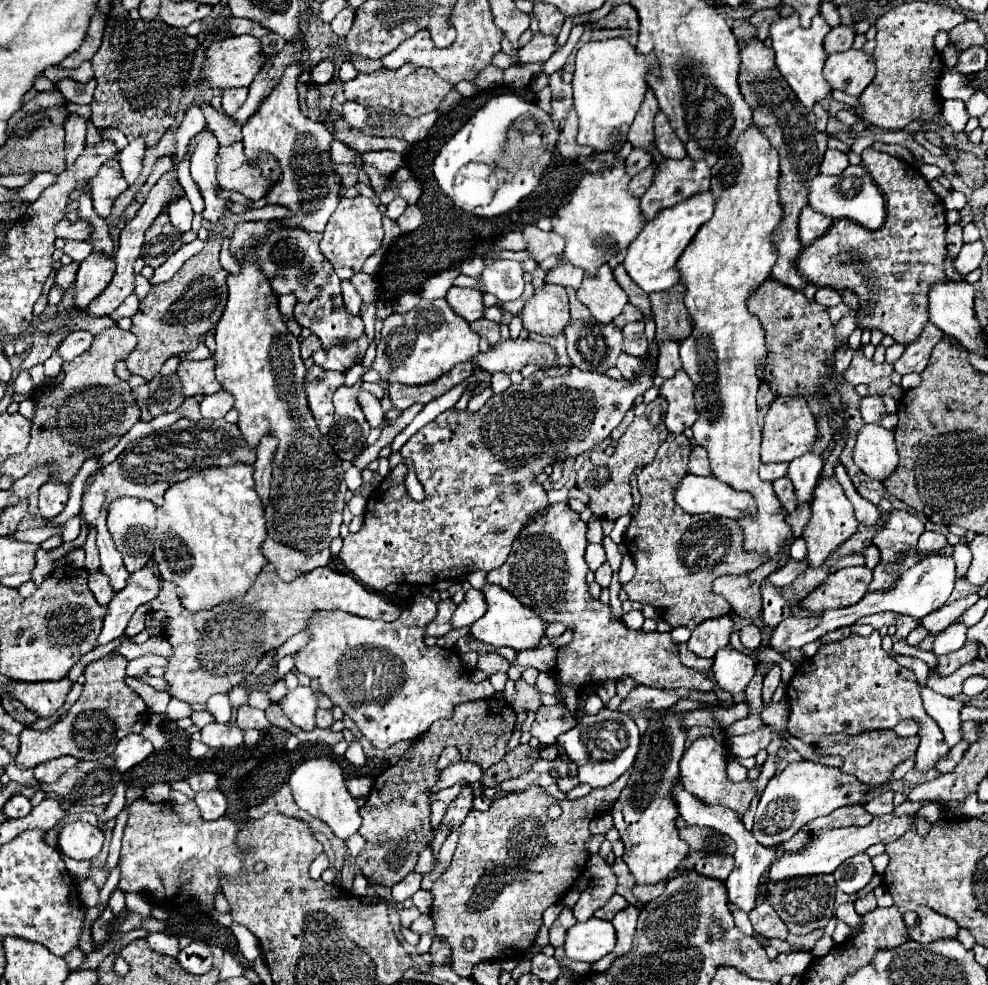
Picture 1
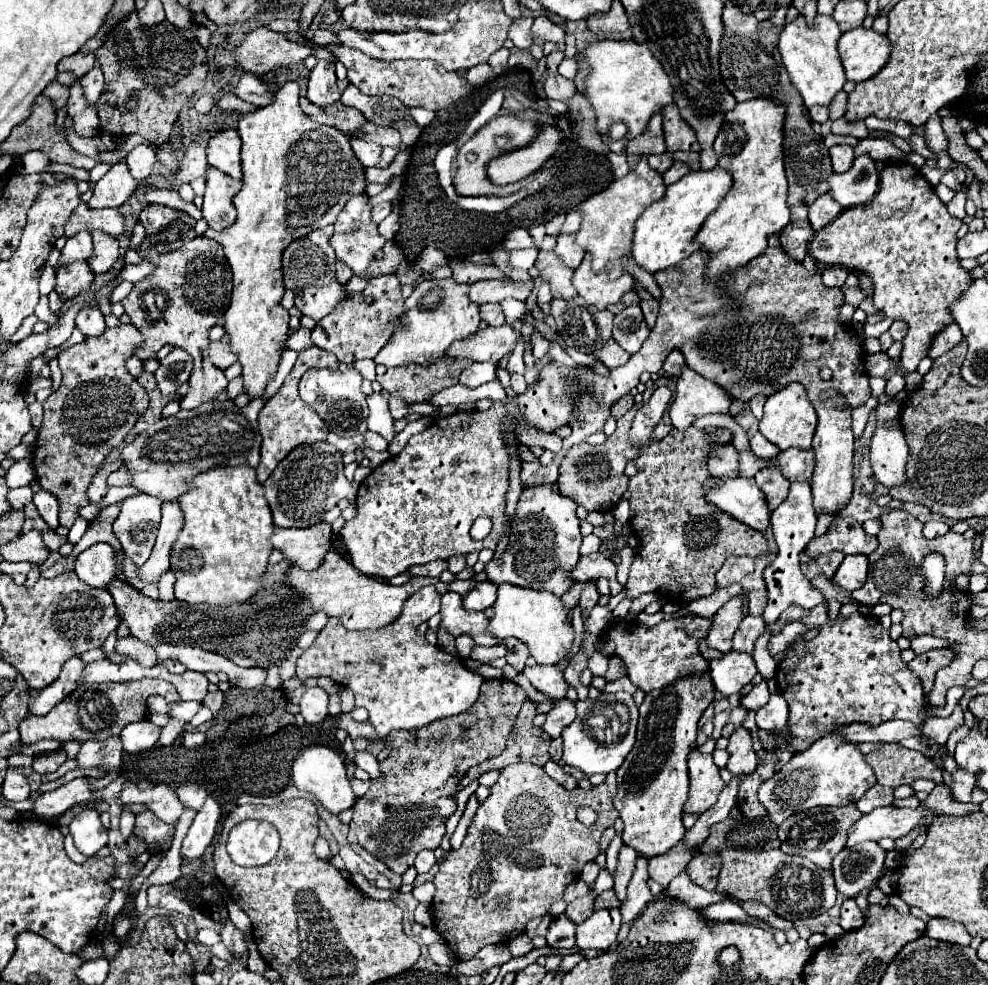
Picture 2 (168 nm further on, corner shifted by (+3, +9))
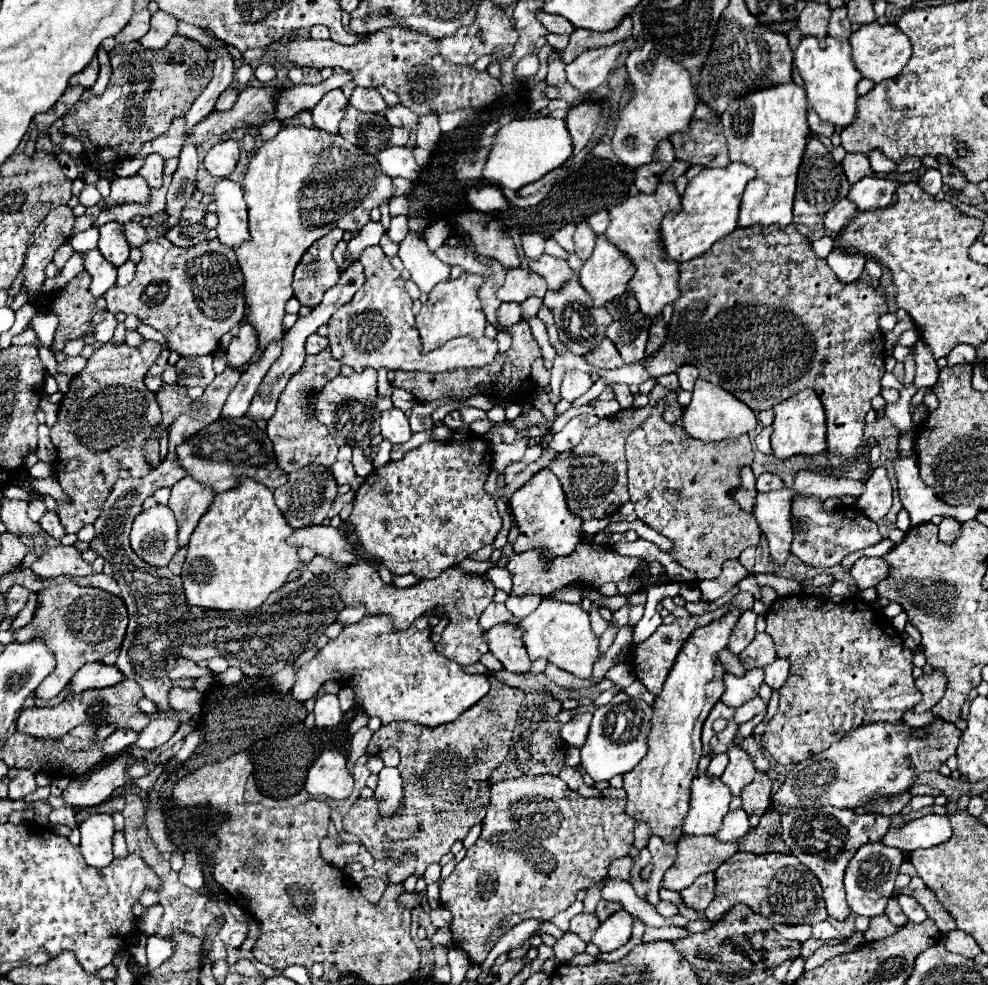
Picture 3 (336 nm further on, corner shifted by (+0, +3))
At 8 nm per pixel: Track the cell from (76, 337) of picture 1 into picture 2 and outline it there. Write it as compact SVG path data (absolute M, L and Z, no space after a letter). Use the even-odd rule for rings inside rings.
M81 309L77 315L77 329L85 337L97 337L105 331L105 319L99 309Z

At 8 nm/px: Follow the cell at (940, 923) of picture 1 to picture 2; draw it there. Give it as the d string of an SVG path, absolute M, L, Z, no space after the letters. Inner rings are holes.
M931 917L927 921L925 935L929 935L931 939L959 943L959 945L969 945L971 943L971 935L965 931L965 927L961 923L951 921L951 919L941 919L941 917Z

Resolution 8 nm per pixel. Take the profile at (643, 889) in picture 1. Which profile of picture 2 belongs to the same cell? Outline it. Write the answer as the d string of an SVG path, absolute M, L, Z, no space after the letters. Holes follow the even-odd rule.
M677 843L667 855L657 855L657 859L649 859L649 879L657 881L661 887L667 887L675 875L679 875L687 863L691 861L695 851L689 851L683 843Z

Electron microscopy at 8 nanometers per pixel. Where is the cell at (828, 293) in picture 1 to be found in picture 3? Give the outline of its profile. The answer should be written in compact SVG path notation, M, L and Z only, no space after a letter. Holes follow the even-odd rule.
M834 249L826 257L826 261L832 267L832 271L838 275L838 279L844 283L856 281L864 269L864 263L866 263L866 259L860 253L844 253L842 249Z

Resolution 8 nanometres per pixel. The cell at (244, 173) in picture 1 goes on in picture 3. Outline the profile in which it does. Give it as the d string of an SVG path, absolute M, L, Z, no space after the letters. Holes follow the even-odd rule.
M222 141L206 153L204 167L210 175L218 179L228 177L238 163L238 153L240 153L240 145L236 141Z

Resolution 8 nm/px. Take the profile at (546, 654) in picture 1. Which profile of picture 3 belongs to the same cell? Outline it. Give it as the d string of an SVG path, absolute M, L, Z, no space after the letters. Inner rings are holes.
M512 623L496 625L490 631L486 631L484 637L490 645L490 653L496 659L500 659L504 669L514 671L514 673L530 671L532 661L526 653L526 647L520 637L520 629L516 629L516 625L512 625Z

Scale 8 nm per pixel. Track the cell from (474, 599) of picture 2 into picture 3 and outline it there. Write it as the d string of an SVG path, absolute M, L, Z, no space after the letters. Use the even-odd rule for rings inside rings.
M492 601L492 603L484 609L484 613L482 613L482 617L480 617L480 627L482 627L482 629L490 629L492 625L504 625L504 623L508 623L510 619L512 619L512 613L510 613L510 611L506 613L506 605Z

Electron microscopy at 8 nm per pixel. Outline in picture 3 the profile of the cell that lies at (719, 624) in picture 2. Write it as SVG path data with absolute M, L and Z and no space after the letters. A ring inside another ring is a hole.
M744 611L730 635L730 643L728 649L738 655L740 651L744 651L744 647L752 641L752 637L756 635L756 613L754 611Z

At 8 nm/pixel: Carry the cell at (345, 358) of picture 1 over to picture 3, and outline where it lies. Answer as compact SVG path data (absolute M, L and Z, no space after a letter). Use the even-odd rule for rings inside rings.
M370 247L360 257L364 271L366 271L366 283L356 291L352 301L344 307L340 307L330 323L328 323L328 339L332 355L342 363L352 367L354 371L364 371L368 367L372 369L392 369L392 371L428 371L428 373L444 373L454 371L460 367L482 367L488 365L496 353L496 341L488 337L460 337L452 339L440 349L424 353L420 345L420 335L414 325L412 315L412 299L406 293L404 281L400 279L400 273L392 267L390 257L384 255L382 247Z

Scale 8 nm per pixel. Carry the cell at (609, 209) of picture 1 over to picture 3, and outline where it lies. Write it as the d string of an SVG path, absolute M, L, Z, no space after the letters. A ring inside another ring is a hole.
M660 183L656 193L638 193L636 197L628 197L624 203L610 209L610 227L606 237L618 245L636 265L636 275L628 282L627 288L632 289L640 303L640 311L650 319L656 319L664 305L674 303L680 297L678 265L676 261L668 261L668 257L664 257L664 245L660 245L660 221L668 213L676 213L680 209L680 195L672 183Z

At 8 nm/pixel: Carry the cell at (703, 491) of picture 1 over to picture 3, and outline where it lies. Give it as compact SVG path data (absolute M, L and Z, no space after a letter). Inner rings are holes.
M792 489L768 491L756 495L754 517L770 545L770 561L784 565L794 539L792 529Z

